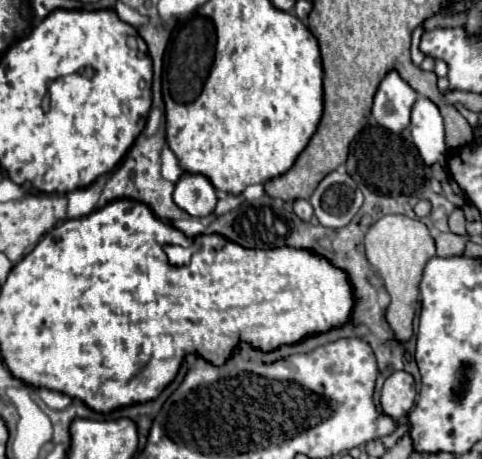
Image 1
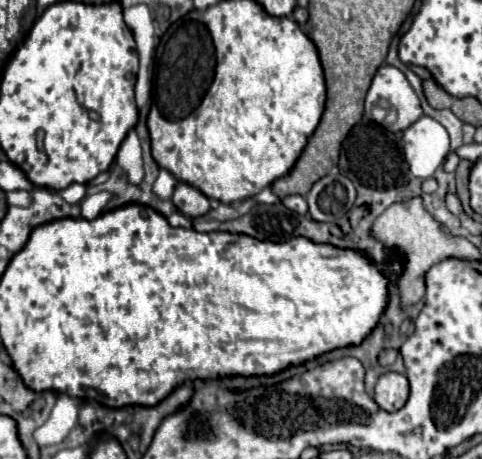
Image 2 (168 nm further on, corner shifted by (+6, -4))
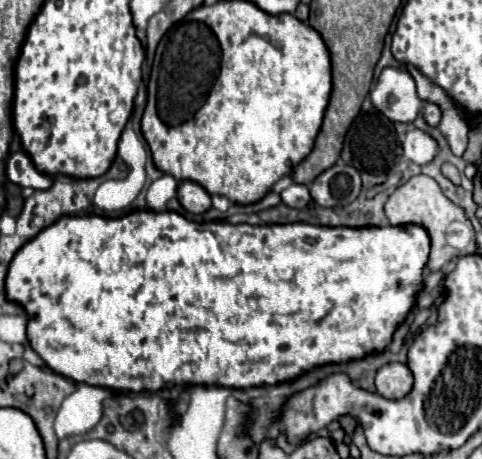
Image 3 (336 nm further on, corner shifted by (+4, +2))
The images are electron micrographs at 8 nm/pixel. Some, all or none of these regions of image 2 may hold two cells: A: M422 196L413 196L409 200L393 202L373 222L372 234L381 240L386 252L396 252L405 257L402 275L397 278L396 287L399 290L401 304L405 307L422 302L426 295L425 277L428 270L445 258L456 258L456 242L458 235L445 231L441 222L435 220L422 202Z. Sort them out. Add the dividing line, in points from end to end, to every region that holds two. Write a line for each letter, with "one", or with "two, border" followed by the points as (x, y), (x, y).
A: one

